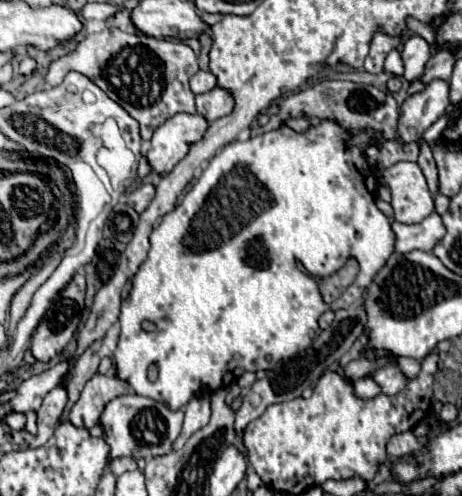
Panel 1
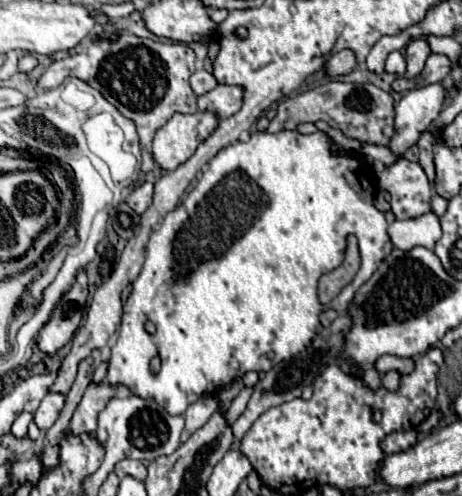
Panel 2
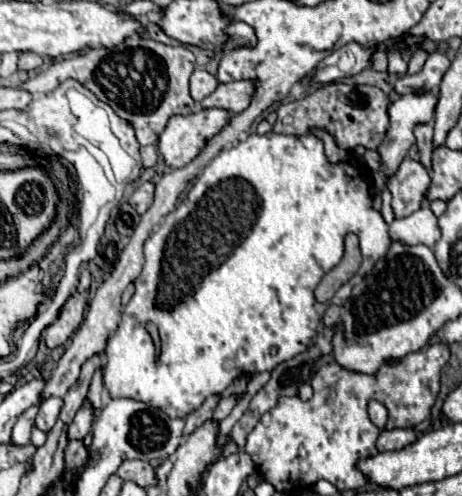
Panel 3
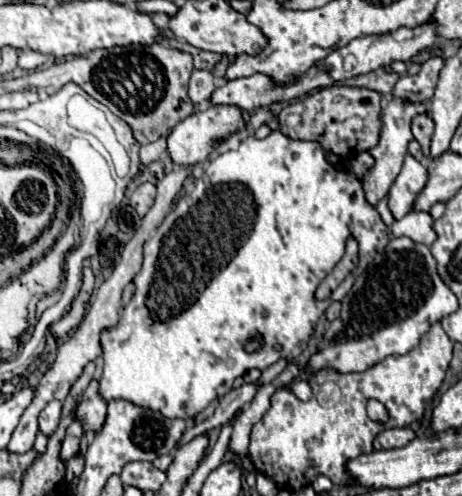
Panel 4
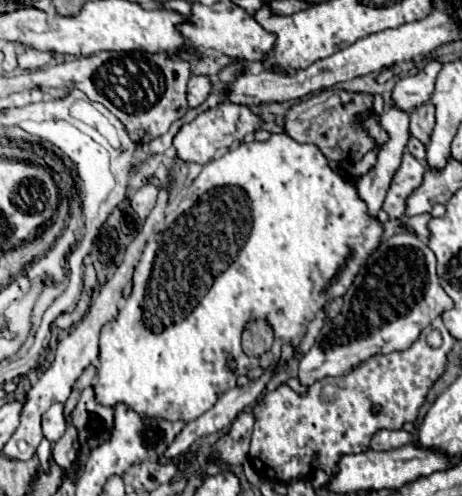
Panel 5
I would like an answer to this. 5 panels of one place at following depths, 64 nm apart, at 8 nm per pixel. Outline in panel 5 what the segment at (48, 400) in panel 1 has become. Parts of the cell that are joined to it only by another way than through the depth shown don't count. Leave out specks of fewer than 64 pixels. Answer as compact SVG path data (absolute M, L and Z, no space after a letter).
M60 402L52 404L48 412L44 412L42 416L42 432L50 442L56 442L62 438L62 434L66 432L66 416L64 416L64 406Z

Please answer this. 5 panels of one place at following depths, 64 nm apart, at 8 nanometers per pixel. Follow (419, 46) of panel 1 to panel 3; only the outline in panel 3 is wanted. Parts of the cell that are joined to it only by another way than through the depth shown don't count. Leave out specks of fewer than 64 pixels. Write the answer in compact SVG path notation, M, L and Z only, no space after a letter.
M416 48L412 58L410 58L410 62L408 62L408 74L416 74L424 66L426 58L428 58L428 54L422 48Z

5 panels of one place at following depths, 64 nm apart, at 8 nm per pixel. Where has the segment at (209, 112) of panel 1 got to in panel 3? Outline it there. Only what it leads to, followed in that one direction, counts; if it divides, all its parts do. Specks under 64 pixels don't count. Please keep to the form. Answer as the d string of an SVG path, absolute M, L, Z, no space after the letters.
M238 80L228 84L218 84L218 88L202 100L204 108L226 108L234 114L244 112L256 92L256 80Z

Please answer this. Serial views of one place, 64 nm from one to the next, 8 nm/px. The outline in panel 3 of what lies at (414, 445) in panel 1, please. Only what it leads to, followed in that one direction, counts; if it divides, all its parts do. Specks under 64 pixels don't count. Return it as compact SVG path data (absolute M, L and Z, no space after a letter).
M394 428L394 430L382 430L380 438L376 442L376 448L380 452L384 450L400 450L416 440L416 434L412 428Z

